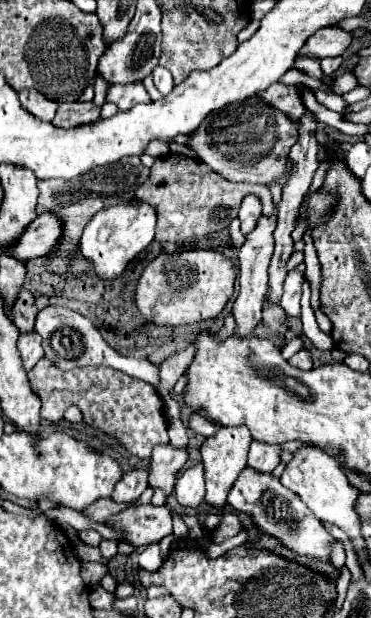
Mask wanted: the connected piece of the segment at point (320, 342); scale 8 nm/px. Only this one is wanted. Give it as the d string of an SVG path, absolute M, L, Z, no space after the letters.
M304 282L302 286L302 326L304 326L304 334L306 338L314 344L314 348L318 350L332 350L334 342L330 340L328 334L324 334L314 318L314 310L310 306L310 286L308 282Z

